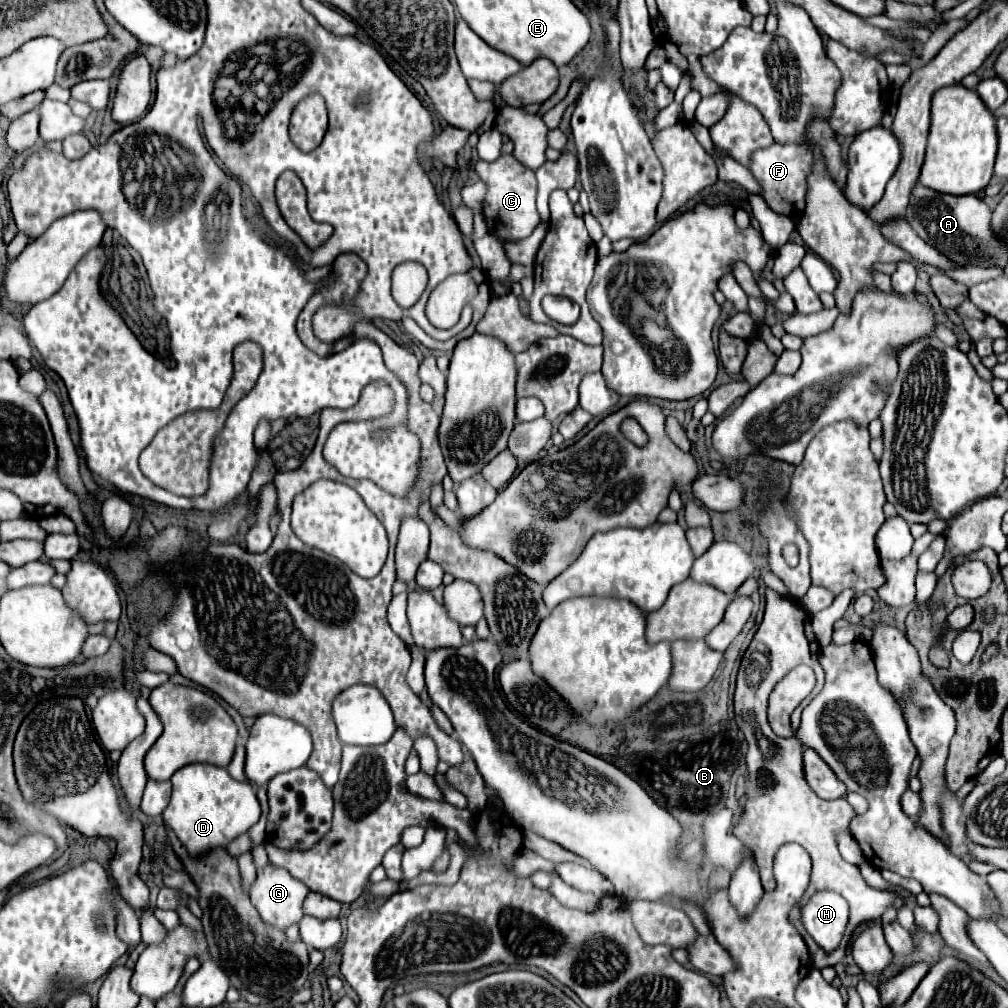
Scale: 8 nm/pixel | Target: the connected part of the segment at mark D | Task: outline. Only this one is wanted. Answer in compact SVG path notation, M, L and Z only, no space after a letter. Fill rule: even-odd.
M189 764L171 776L171 784L173 794L163 812L163 822L175 832L193 858L213 848L225 848L227 842L247 832L261 816L255 788L233 780L225 768L211 764Z

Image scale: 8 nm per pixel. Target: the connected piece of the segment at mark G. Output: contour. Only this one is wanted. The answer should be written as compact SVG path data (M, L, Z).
M267 864L257 870L249 894L261 918L285 930L303 918L301 904L309 894L309 888L301 880L295 880L285 868Z

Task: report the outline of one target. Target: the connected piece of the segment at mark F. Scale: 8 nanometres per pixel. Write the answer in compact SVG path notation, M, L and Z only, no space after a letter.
M773 144L765 150L759 150L751 158L751 174L763 186L763 198L775 212L785 214L785 216L791 216L793 208L797 212L803 212L811 160L813 156L805 146L781 146L781 144Z

